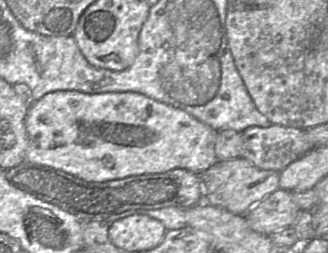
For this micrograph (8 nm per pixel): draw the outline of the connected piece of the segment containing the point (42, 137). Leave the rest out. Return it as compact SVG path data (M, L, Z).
M51 92L29 106L25 127L29 146L24 162L61 170L88 182L163 173L175 168L201 174L218 161L215 154L216 130L181 109L137 92Z

